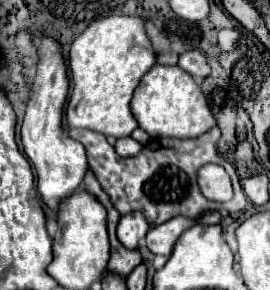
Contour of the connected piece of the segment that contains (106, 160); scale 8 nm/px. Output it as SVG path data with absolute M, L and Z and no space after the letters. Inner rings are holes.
M70 128L68 136L84 144L96 180L102 184L102 190L110 196L110 202L114 204L114 208L120 214L140 210L146 216L148 224L156 226L156 224L162 224L174 216L186 216L186 218L196 220L206 210L226 208L230 214L234 214L234 212L242 212L246 206L246 194L238 182L236 168L226 158L222 158L216 150L216 142L220 140L218 128L210 128L210 132L204 132L202 136L190 138L190 140L152 138L142 148L142 152L132 158L118 156L114 146L108 144L104 134L98 134L92 130L82 130L82 128ZM208 162L222 164L232 178L234 198L226 204L218 204L218 202L204 198L198 184L196 184L196 172Z

